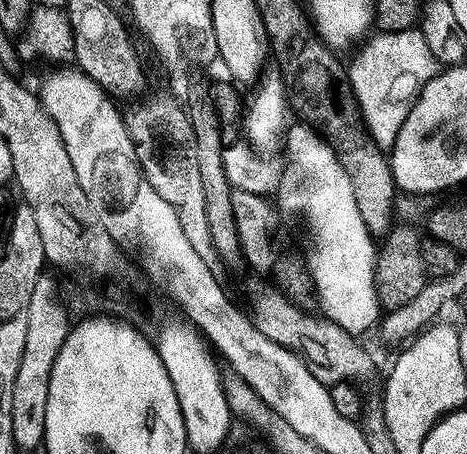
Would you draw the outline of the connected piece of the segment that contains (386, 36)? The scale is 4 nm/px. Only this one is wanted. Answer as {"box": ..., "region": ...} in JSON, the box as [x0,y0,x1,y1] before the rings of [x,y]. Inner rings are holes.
{"box":[347,29,438,133],"region":[[[417,29],[370,34],[360,44],[357,53],[353,64],[347,67],[347,87],[353,90],[352,98],[360,112],[360,118],[370,132],[395,133],[409,115],[421,90],[438,74],[437,58],[433,56],[431,49],[427,49],[427,41],[423,41],[420,30]]]}

